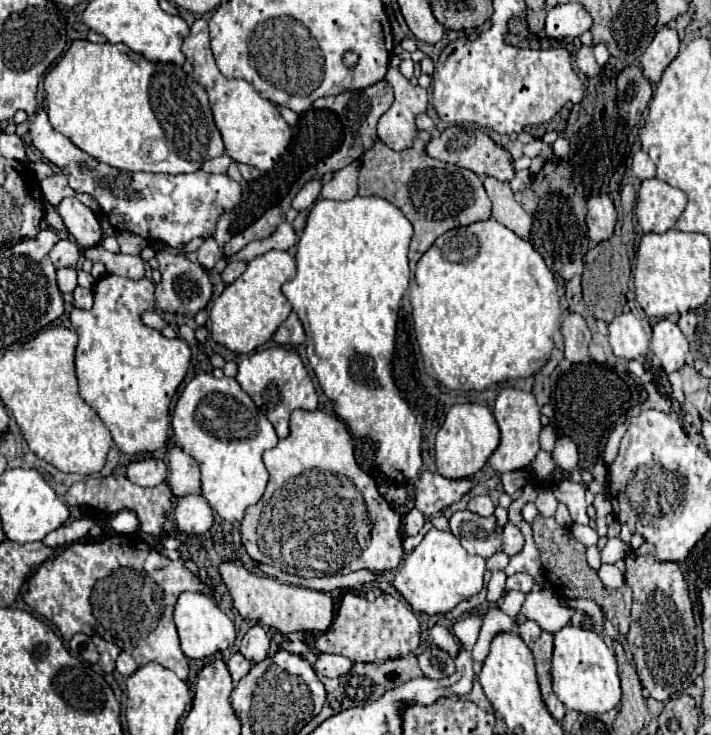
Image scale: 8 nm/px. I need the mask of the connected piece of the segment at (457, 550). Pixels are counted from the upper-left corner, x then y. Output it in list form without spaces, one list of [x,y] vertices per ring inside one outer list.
[[[430,529],[422,543],[404,557],[400,563],[392,585],[396,591],[410,603],[414,611],[422,611],[428,615],[448,613],[458,603],[468,601],[470,597],[482,591],[482,575],[486,571],[484,559],[478,555],[468,555],[460,541],[450,531]]]

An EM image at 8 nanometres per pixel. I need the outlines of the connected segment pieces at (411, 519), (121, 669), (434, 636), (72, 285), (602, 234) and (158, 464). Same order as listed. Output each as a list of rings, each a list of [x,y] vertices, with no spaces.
[[[412,509],[412,511],[406,515],[406,521],[404,521],[404,531],[406,531],[406,535],[418,535],[420,529],[424,527],[424,523],[426,523],[426,517],[424,517],[420,511]]]
[[[120,653],[118,655],[118,659],[116,659],[116,671],[120,673],[120,675],[124,675],[124,677],[130,677],[134,671],[138,669],[138,665],[136,665],[136,661],[132,659],[132,655],[128,655],[128,653]]]
[[[434,625],[434,627],[430,629],[430,639],[434,641],[436,647],[444,649],[444,651],[446,651],[448,655],[452,655],[452,657],[456,657],[456,655],[460,653],[460,645],[458,645],[456,637],[454,637],[446,627],[442,627],[442,625]]]
[[[58,269],[58,287],[62,293],[76,289],[76,269]]]
[[[608,195],[594,197],[588,201],[586,223],[588,223],[590,241],[602,243],[610,239],[610,235],[614,233],[614,225],[616,225],[616,209]]]
[[[144,459],[130,463],[128,479],[140,487],[156,487],[166,479],[166,465],[160,459]]]

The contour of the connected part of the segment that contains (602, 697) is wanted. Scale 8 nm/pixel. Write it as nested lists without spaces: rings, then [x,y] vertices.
[[[566,625],[554,633],[552,685],[566,709],[578,713],[606,713],[620,703],[622,695],[614,651],[606,647],[598,633],[574,625]]]

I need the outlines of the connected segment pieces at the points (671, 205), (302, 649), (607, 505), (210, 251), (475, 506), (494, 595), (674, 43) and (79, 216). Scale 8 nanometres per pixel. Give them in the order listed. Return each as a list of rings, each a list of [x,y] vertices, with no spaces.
[[[646,179],[638,191],[636,219],[644,233],[666,233],[686,207],[686,195],[660,179]]]
[[[286,640],[284,643],[280,645],[279,649],[284,649],[289,652],[300,654],[300,655],[309,651],[308,645],[300,640],[297,641]]]
[[[602,493],[596,495],[594,499],[594,507],[596,507],[596,523],[598,523],[598,533],[600,535],[606,535],[606,529],[608,525],[614,521],[614,515],[612,515],[612,505]]]
[[[206,239],[202,243],[202,247],[198,249],[198,263],[204,267],[204,269],[214,269],[216,261],[222,257],[218,245],[214,239]]]
[[[478,495],[478,497],[470,499],[468,509],[470,509],[472,513],[482,515],[482,517],[490,517],[490,515],[494,513],[494,503],[492,503],[492,499],[490,499],[488,495]]]
[[[502,571],[492,573],[492,579],[488,583],[488,603],[500,601],[502,591],[504,591],[504,583],[506,583],[506,575]]]
[[[662,27],[656,33],[656,37],[652,39],[646,53],[642,55],[642,71],[652,85],[656,85],[660,81],[664,69],[678,55],[678,49],[680,49],[678,33],[670,27]]]
[[[76,197],[62,199],[56,209],[58,209],[60,217],[64,219],[68,233],[76,239],[76,243],[82,249],[98,247],[102,243],[102,229],[100,229],[96,215]]]

